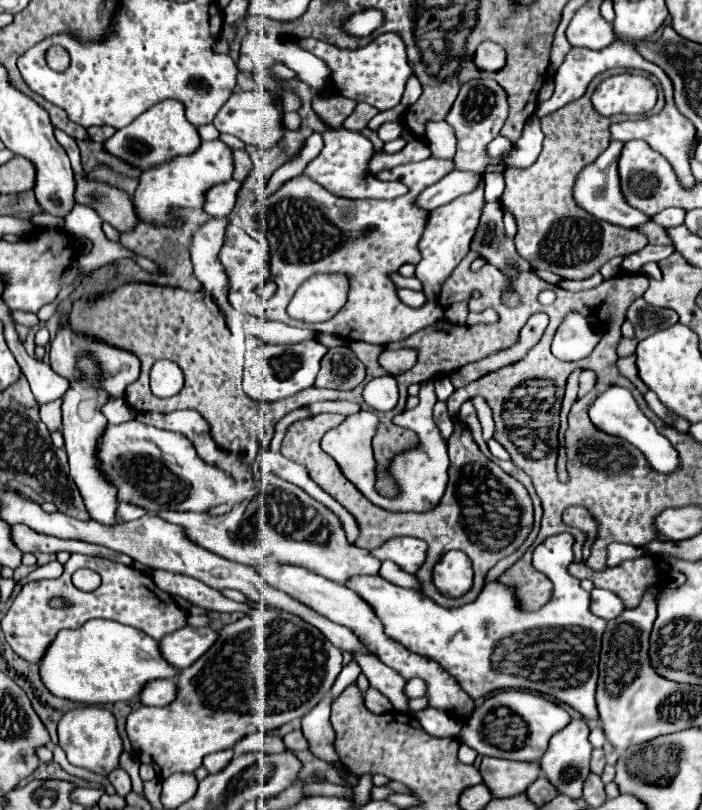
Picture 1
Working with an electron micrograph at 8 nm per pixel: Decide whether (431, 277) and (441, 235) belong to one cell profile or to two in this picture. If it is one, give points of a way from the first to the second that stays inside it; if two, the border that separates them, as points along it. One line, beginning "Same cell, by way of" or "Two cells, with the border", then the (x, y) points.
Same cell, by way of (440, 265), (435, 244)

